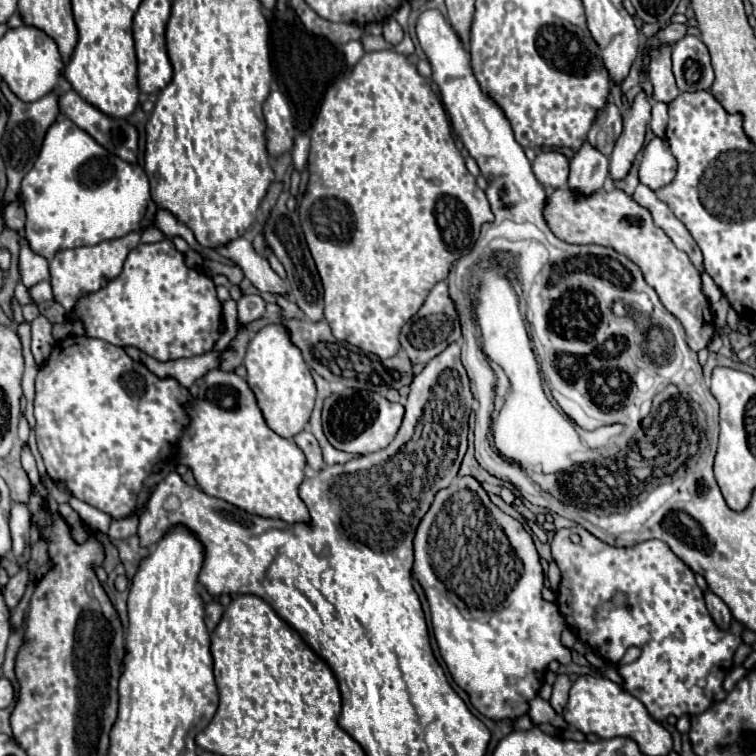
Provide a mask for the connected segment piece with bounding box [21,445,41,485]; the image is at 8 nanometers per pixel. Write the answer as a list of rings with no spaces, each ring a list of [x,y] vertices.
[[[29,445],[21,447],[21,463],[23,463],[23,469],[27,471],[27,475],[31,479],[31,485],[37,485],[41,477],[39,477],[37,465],[35,465],[35,455],[33,455],[33,451],[31,451]]]

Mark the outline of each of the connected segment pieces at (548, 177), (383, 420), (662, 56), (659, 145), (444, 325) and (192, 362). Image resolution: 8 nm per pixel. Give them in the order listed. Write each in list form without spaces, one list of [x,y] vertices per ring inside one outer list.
[[[543,151],[533,161],[533,171],[537,181],[545,189],[565,189],[567,187],[567,159],[555,151]]]
[[[355,391],[345,397],[331,395],[323,405],[323,431],[335,449],[365,455],[387,447],[395,439],[403,421],[403,411],[401,403],[391,403],[373,391]]]
[[[671,45],[649,49],[649,57],[651,61],[647,67],[647,75],[653,85],[653,99],[661,103],[671,103],[679,95],[675,77],[671,71]]]
[[[655,137],[649,141],[649,145],[643,151],[641,167],[639,167],[639,179],[643,185],[657,191],[659,187],[665,187],[673,181],[677,171],[677,161],[671,155],[671,151],[665,147],[663,139]]]
[[[437,283],[429,297],[425,299],[423,307],[417,311],[417,315],[403,327],[401,331],[401,347],[411,357],[413,363],[427,363],[435,355],[439,355],[443,349],[447,349],[451,343],[461,339],[461,325],[459,325],[459,313],[455,309],[455,303],[449,297],[447,283]]]
[[[123,347],[131,359],[141,361],[147,369],[151,369],[159,377],[175,377],[183,387],[191,387],[197,379],[201,379],[209,369],[217,369],[221,359],[221,353],[205,353],[197,357],[187,359],[171,359],[167,363],[159,363],[157,359],[151,359],[147,353],[135,349],[135,347]]]

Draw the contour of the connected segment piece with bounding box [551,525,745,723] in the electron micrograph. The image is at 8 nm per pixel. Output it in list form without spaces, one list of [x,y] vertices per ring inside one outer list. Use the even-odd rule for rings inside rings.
[[[575,525],[555,533],[551,541],[551,553],[561,571],[559,611],[567,627],[595,655],[617,665],[617,671],[623,677],[621,687],[637,697],[657,723],[665,721],[669,715],[699,715],[707,711],[711,703],[727,697],[723,679],[733,667],[733,655],[743,641],[741,633],[745,627],[735,619],[731,621],[729,629],[719,629],[713,623],[705,607],[703,591],[695,583],[693,571],[663,541],[649,539],[633,547],[613,547],[591,535],[581,525]],[[571,533],[581,537],[577,545],[571,543]],[[631,645],[643,651],[641,657],[633,663],[621,663],[625,651]]]

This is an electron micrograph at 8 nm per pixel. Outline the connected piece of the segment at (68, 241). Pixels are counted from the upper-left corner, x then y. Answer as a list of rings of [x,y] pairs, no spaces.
[[[59,117],[47,129],[43,151],[39,153],[33,169],[21,181],[21,201],[27,211],[25,239],[29,243],[29,249],[45,257],[47,261],[53,259],[55,253],[65,249],[97,245],[101,241],[119,239],[131,231],[145,231],[147,227],[153,227],[157,215],[157,207],[149,191],[149,179],[143,167],[139,163],[127,163],[109,153],[89,133],[79,129],[67,117]]]

